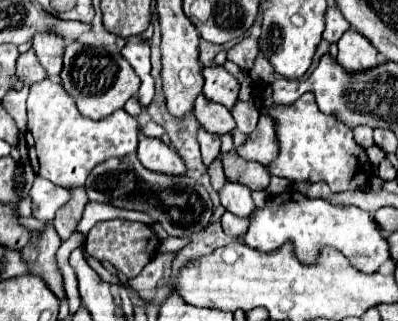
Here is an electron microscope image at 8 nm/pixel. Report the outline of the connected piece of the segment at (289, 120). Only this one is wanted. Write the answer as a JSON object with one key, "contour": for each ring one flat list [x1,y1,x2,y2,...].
{"contour":[[261,82,261,92,255,98,255,106,261,114,267,114,275,122,275,136,279,142,277,158,267,166,271,176,287,178,289,182,325,182,331,192,363,190,371,178,371,164,365,150,353,140,353,132,347,124,323,114,315,106,313,94,303,94,297,102,281,106,271,102,269,84]]}

